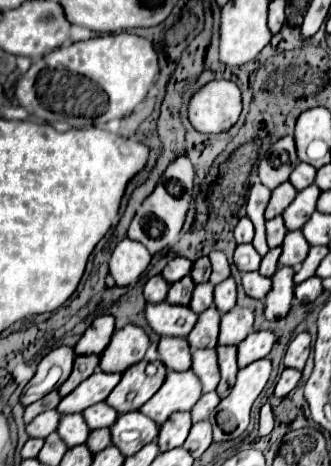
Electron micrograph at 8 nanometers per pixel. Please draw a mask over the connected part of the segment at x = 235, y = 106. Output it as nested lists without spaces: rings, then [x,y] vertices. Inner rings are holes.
[[[212,81],[188,103],[188,119],[196,131],[224,133],[242,113],[242,93],[232,81]]]

